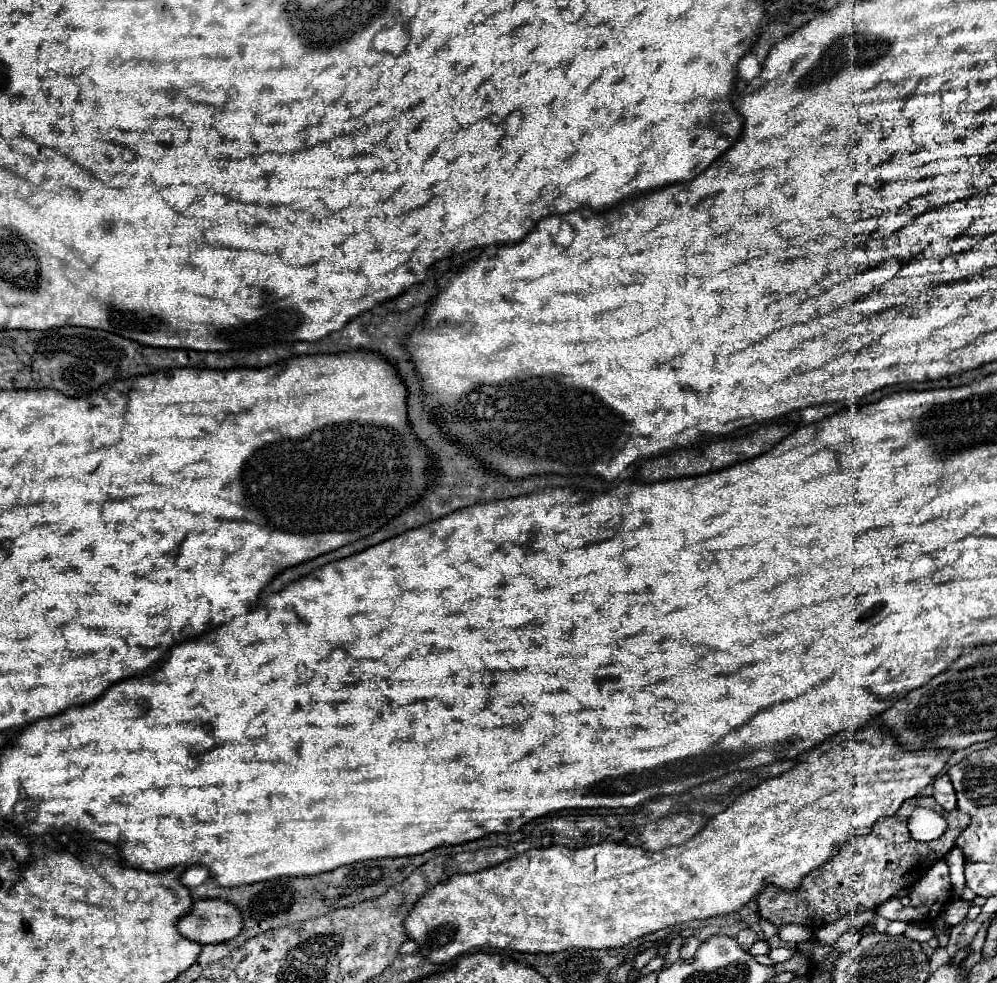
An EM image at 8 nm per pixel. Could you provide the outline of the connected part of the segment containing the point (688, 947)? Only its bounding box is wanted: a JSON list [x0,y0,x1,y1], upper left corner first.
[681,936,701,960]

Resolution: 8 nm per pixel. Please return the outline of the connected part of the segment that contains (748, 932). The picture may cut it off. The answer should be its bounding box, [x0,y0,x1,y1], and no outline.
[735,928,757,952]

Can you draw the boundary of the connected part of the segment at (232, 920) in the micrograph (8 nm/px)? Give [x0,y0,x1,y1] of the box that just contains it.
[177,900,243,944]

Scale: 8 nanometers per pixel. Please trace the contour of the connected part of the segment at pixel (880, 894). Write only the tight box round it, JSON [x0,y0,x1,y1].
[757,798,969,928]

